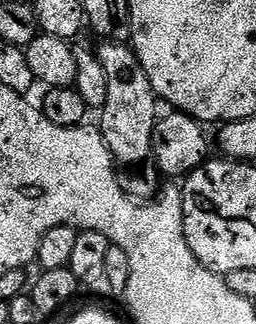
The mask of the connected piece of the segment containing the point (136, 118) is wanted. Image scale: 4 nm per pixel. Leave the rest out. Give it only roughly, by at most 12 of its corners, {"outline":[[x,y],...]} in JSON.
{"outline":[[131,44],[94,51],[110,95],[98,128],[129,197],[162,188],[158,98]]}

